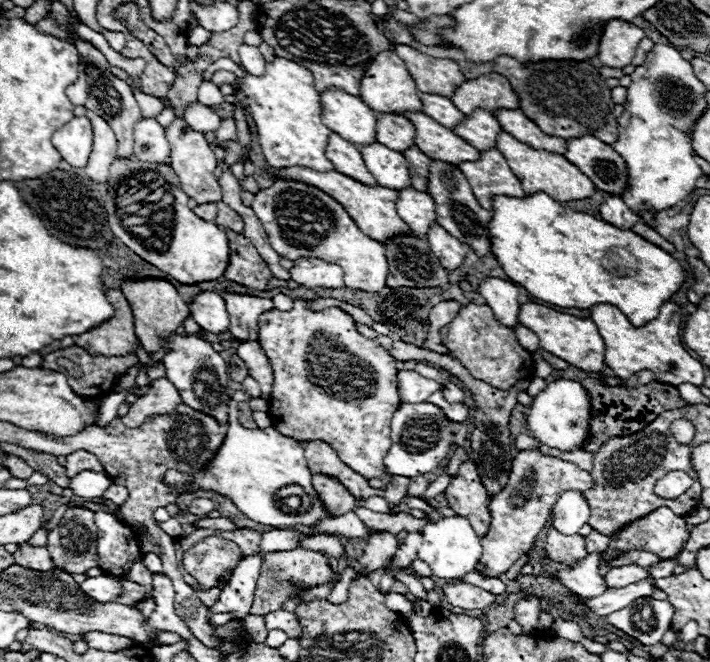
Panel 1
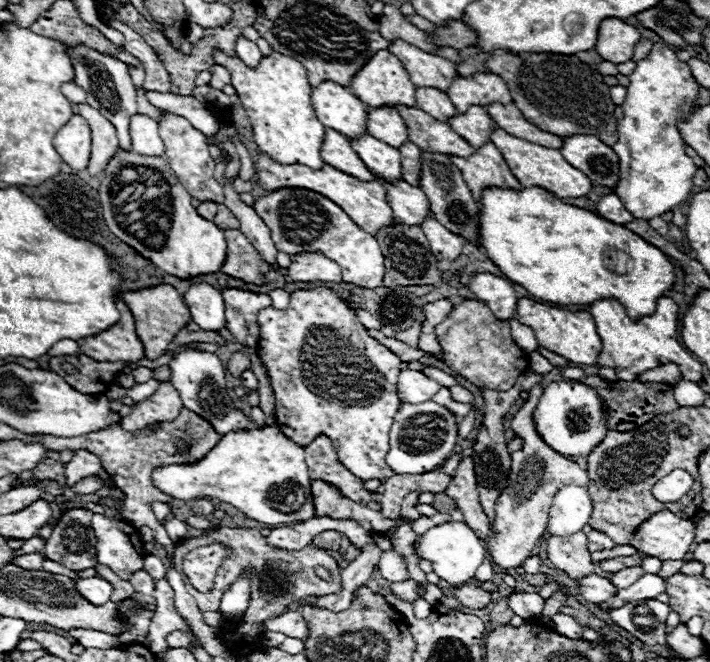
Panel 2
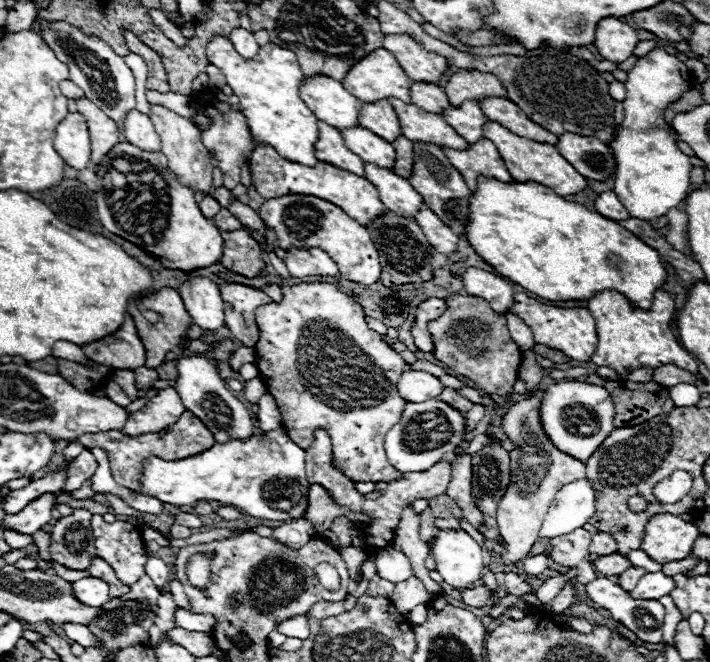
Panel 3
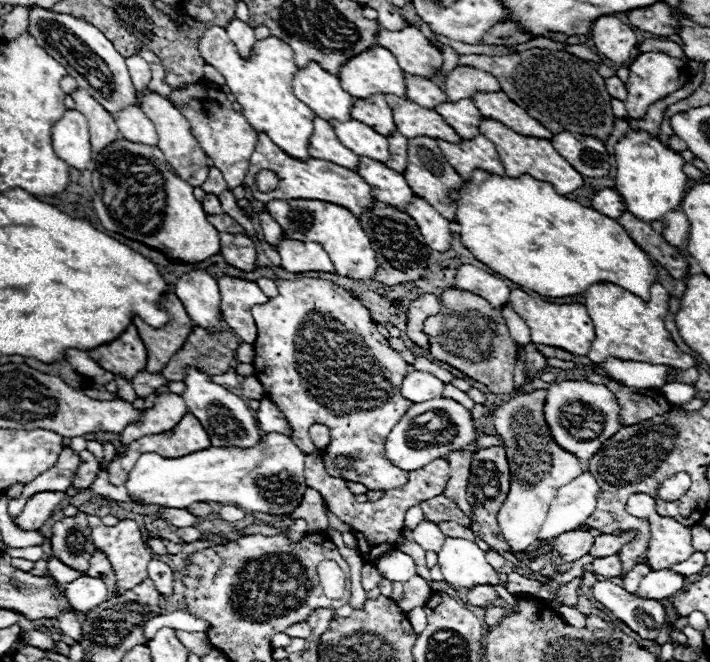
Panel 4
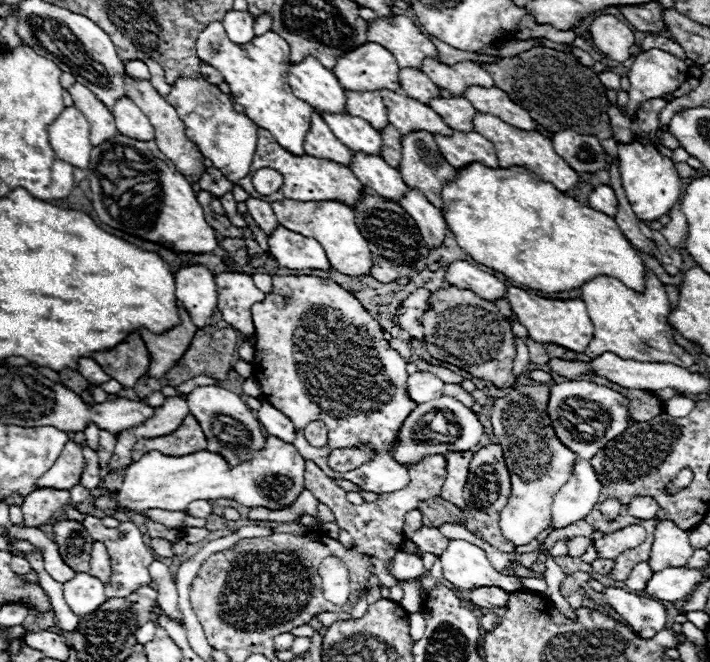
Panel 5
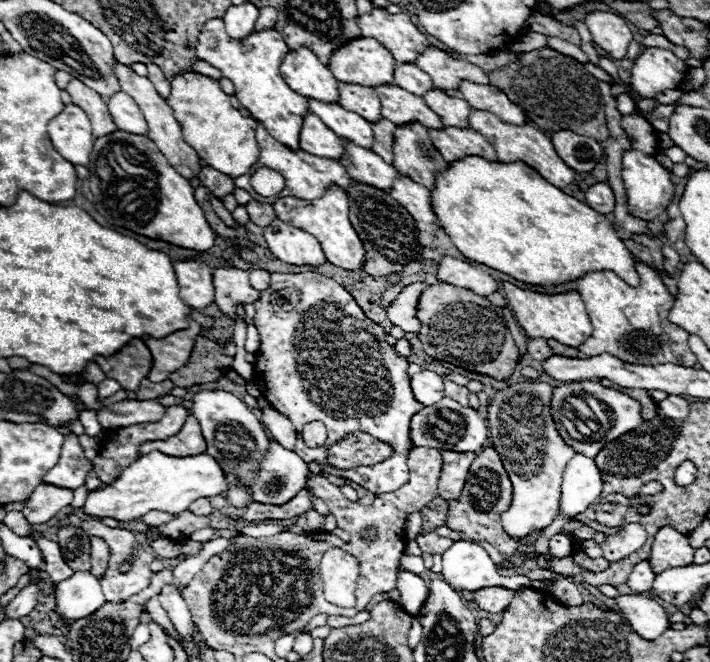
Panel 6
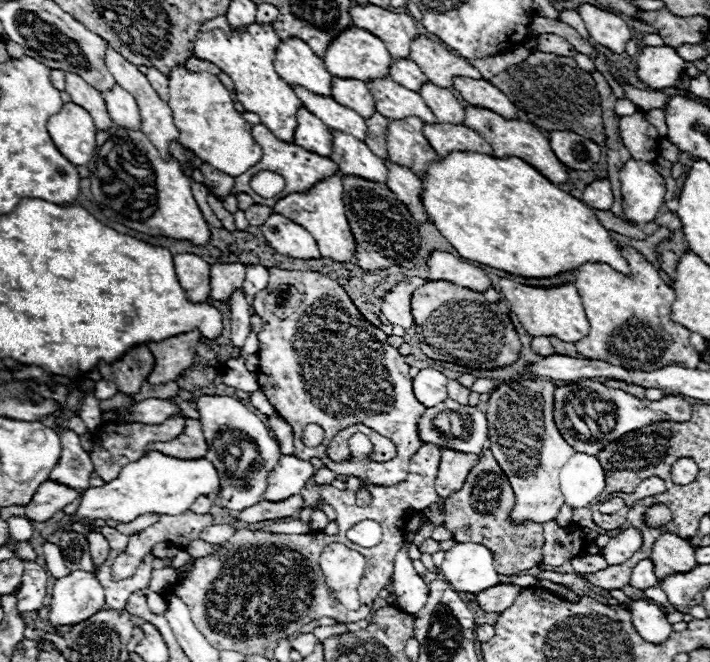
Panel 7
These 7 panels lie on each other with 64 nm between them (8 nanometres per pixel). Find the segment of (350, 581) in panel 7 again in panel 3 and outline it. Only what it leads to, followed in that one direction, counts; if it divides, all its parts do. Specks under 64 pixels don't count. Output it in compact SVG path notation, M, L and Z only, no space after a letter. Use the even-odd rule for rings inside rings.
M318 564L316 576L318 576L320 584L324 584L330 592L336 592L340 588L340 574L332 564Z

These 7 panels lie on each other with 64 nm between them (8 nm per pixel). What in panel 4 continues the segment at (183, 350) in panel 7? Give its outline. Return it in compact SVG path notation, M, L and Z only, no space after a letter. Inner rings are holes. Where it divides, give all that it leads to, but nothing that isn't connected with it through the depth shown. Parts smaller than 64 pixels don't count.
M172 292L164 296L162 306L170 314L170 322L164 328L156 330L156 328L150 328L148 324L144 324L140 318L134 320L134 326L138 328L138 334L148 348L146 370L152 374L158 374L158 372L162 372L164 366L168 366L170 358L186 344L186 340L194 328L194 322L190 320L182 302Z

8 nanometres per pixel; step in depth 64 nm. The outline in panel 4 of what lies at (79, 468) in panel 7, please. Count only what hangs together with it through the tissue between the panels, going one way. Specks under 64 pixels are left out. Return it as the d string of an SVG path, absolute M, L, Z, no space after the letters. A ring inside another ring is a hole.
M66 446L60 452L58 462L44 474L40 474L36 480L32 480L32 484L26 484L22 490L22 496L18 500L10 500L8 504L8 514L12 518L20 516L26 500L42 490L52 490L52 492L66 492L72 486L72 474L76 474L76 468L80 466L80 456Z

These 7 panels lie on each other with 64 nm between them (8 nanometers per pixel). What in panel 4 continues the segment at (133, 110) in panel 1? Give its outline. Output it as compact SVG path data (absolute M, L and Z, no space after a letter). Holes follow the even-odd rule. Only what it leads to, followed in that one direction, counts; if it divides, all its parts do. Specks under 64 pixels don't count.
M40 6L28 8L30 12L26 32L32 34L36 44L42 44L42 48L50 48L54 60L64 64L66 72L74 76L82 88L88 88L92 98L96 98L110 114L116 114L128 104L134 104L134 86L124 58L114 50L112 42L96 26L88 24L86 20L68 14L56 14Z

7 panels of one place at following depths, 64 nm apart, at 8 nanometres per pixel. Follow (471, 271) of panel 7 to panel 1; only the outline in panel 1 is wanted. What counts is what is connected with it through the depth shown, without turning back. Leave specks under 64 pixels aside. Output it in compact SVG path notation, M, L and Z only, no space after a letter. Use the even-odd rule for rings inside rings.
M484 278L478 286L478 294L492 308L500 324L510 328L518 324L518 288L512 282L500 278Z

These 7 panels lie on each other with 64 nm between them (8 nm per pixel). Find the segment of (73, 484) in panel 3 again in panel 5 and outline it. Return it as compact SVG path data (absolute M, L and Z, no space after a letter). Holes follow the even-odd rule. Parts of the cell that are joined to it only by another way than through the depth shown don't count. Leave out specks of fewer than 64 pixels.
M84 444L82 446L82 454L84 454L84 460L86 460L86 468L82 472L82 478L80 478L80 484L88 490L94 490L98 488L98 484L102 482L100 474L98 474L98 454L88 446Z

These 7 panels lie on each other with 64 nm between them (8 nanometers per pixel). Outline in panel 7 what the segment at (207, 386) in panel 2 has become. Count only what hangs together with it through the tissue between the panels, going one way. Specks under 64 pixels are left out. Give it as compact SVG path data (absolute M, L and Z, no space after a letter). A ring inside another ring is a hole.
M200 396L198 412L204 430L204 438L208 440L206 458L220 472L220 500L228 510L242 512L252 504L262 500L266 490L268 472L272 472L274 464L280 460L280 444L272 436L270 428L262 424L262 420L252 414L242 402L230 396Z

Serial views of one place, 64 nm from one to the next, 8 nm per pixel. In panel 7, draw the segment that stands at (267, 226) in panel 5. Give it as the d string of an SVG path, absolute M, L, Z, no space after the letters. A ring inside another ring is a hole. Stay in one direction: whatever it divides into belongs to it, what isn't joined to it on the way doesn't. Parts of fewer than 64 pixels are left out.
M254 204L252 208L248 208L248 210L246 210L246 220L248 220L248 224L250 224L250 226L260 226L260 224L270 216L270 214L272 214L272 210L270 210L270 208Z

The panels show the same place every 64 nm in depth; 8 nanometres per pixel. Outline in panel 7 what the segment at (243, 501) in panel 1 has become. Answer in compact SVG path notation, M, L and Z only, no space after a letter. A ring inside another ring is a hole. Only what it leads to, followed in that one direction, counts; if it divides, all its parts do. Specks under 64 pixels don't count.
M148 452L144 458L126 464L118 478L106 482L100 488L84 490L82 502L76 510L80 520L116 520L116 522L130 522L140 514L182 514L190 508L190 504L198 496L208 496L210 492L218 492L218 472L206 460L180 460L166 456L162 452ZM280 456L278 466L268 476L268 488L264 492L264 500L286 500L302 490L306 486L306 480L310 480L316 474L316 468L300 460L296 456Z

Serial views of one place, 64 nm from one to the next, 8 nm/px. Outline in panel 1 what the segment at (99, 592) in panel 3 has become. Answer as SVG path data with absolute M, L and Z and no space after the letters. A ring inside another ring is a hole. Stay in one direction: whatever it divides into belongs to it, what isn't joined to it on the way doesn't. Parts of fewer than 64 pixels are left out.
M98 576L98 578L86 578L80 584L82 592L86 596L92 596L92 600L104 604L104 602L112 602L118 594L120 594L120 582L108 576Z

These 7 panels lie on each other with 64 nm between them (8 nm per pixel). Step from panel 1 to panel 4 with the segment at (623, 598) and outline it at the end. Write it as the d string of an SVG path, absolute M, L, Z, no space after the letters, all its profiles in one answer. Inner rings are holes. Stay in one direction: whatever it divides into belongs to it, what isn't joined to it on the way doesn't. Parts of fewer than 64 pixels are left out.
M652 570L640 584L640 588L636 590L638 596L648 596L654 600L662 600L662 598L672 598L678 592L688 588L688 578L680 576L672 570Z

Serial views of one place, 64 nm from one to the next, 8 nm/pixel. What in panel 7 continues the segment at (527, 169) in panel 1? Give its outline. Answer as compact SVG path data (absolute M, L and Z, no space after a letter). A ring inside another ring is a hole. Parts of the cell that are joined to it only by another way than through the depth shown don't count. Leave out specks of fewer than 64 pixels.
M470 104L464 106L464 126L480 132L480 136L484 136L484 140L488 140L488 144L492 144L492 150L494 150L496 158L518 156L524 162L528 162L530 166L538 168L538 172L554 184L562 184L562 182L568 180L566 166L554 156L548 138L544 138L544 134L536 126L532 126L528 122L522 122L522 120L506 120L492 110L486 110L486 108L480 108L480 106L470 106Z

